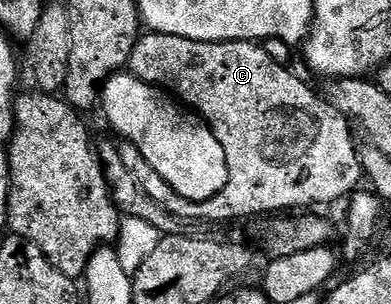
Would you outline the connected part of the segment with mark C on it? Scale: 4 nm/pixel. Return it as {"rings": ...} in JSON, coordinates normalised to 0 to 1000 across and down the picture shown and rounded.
{"rings":[[[379,105],[350,125],[325,227],[345,257],[361,257],[386,283],[407,283],[458,326],[473,352],[499,365],[540,421],[547,447],[558,447],[568,500],[578,500],[578,618],[537,658],[488,664],[476,658],[476,645],[455,645],[455,632],[445,632],[445,618],[404,579],[404,566],[371,549],[363,500],[353,500],[348,480],[317,474],[304,484],[312,539],[322,539],[327,563],[373,605],[379,641],[402,671],[455,720],[593,730],[601,717],[655,717],[662,704],[696,711],[708,697],[752,697],[742,691],[757,691],[765,678],[818,684],[808,678],[859,664],[867,651],[887,655],[931,586],[916,467],[900,457],[905,428],[890,391],[862,368],[836,319],[816,322],[762,247],[744,243],[749,234],[739,220],[701,211],[662,138],[509,138],[476,132],[465,118]]]}

